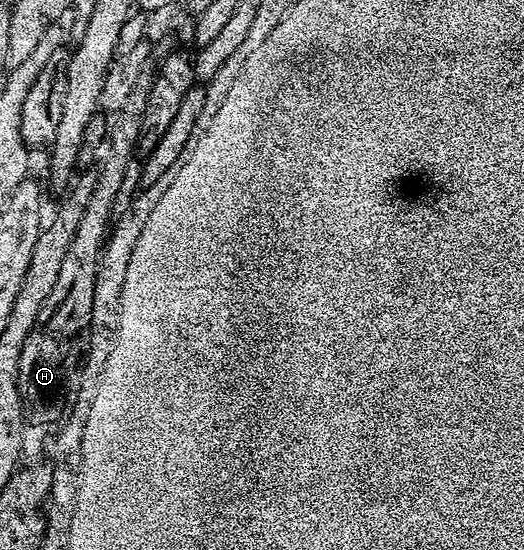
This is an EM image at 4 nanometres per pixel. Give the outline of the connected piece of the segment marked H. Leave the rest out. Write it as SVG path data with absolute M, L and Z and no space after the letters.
M154 63L143 64L137 77L137 86L133 86L129 98L119 110L107 116L105 146L95 151L93 194L89 194L85 214L81 214L81 223L77 225L77 234L73 234L73 242L69 242L69 251L57 273L57 283L49 293L49 298L45 298L45 306L41 306L37 314L37 322L33 322L29 338L25 338L25 346L21 346L17 386L23 399L24 457L39 458L44 455L49 441L66 420L79 391L81 365L91 334L93 286L97 282L99 260L103 257L103 246L107 243L109 227L113 222L117 190L129 175L130 168L127 167L131 164L135 148L137 152L141 114L145 114L145 102L149 102L155 69Z

